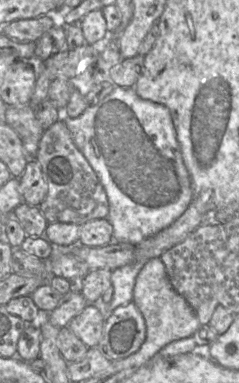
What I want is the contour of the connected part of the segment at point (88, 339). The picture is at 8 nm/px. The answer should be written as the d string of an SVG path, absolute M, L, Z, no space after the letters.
M99 303L88 304L82 312L71 319L68 327L88 348L96 347L101 339L105 317Z

